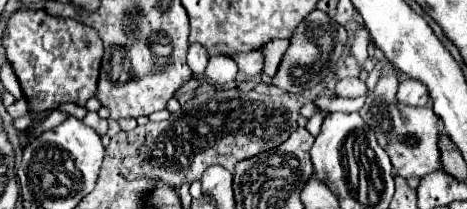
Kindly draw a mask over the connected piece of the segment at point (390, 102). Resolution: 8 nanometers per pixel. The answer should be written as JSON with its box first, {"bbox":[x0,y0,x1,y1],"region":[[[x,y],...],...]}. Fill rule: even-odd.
{"bbox":[360,74,442,178],"region":[[[396,74],[380,78],[376,88],[366,96],[364,106],[360,108],[360,116],[374,130],[378,144],[386,150],[386,154],[392,160],[392,166],[402,178],[412,178],[412,176],[424,178],[426,174],[442,166],[438,150],[438,138],[440,138],[438,116],[432,112],[432,108],[412,108],[398,104],[394,98],[396,86],[398,86]]]}

